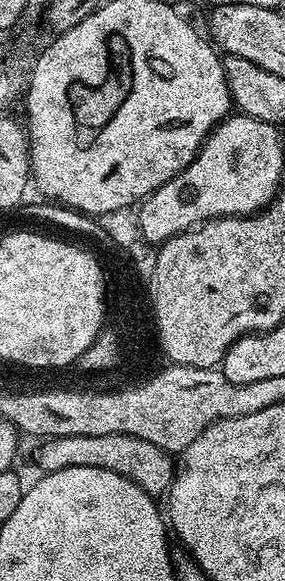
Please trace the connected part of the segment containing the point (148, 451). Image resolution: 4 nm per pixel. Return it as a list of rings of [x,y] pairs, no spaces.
[[[129,434],[70,435],[46,438],[37,451],[37,463],[40,472],[51,474],[69,467],[87,467],[107,469],[117,472],[133,481],[139,488],[145,489],[152,497],[166,494],[174,475],[175,463],[172,456],[140,438]]]

